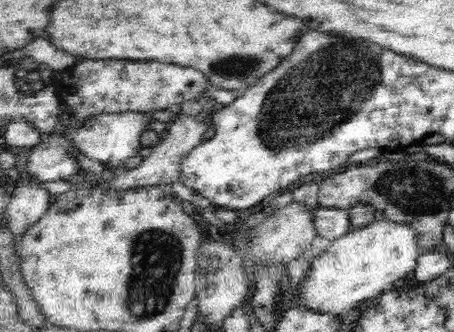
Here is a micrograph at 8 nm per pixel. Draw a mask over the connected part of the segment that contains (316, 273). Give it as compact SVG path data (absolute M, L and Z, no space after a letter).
M372 221L364 227L350 229L339 238L333 239L327 250L312 261L308 275L300 285L300 297L304 299L304 307L316 313L344 316L355 310L366 299L373 299L382 294L384 290L392 289L392 285L399 279L410 279L416 269L419 253L417 250L417 237L415 231L402 223L385 221Z

